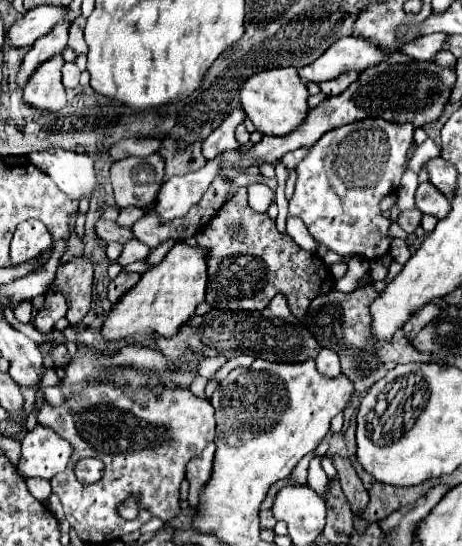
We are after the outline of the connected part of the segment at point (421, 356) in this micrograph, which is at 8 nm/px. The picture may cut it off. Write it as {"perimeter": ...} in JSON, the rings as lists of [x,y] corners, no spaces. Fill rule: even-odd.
{"perimeter":[[[371,284],[365,288],[359,288],[351,294],[341,294],[337,290],[331,290],[329,294],[317,296],[315,300],[311,300],[307,314],[303,316],[303,326],[309,328],[309,332],[315,336],[315,340],[321,346],[331,348],[339,354],[341,372],[347,372],[351,376],[351,380],[355,380],[357,394],[369,390],[377,380],[381,380],[381,376],[385,376],[397,364],[431,360],[431,354],[415,350],[407,342],[403,332],[399,332],[399,336],[395,336],[395,340],[391,344],[367,344],[367,332],[369,332],[369,324],[371,324],[369,304],[371,304],[371,300],[375,300],[375,296],[377,296],[377,292],[371,288]]]}

